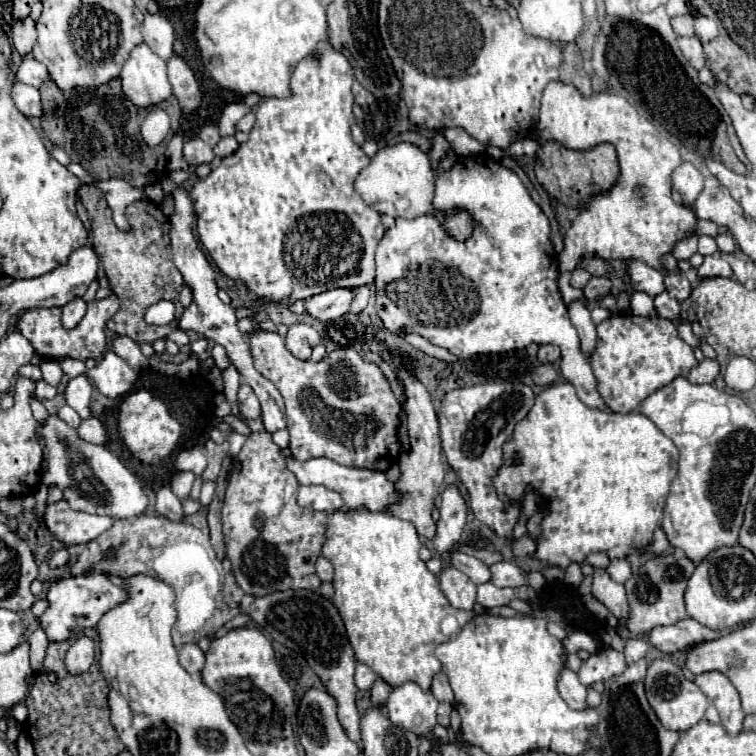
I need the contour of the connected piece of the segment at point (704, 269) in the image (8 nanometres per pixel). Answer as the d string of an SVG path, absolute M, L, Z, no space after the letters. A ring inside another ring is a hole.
M709 255L705 257L703 265L697 269L699 279L707 279L707 277L731 277L733 271L729 267L729 263L721 257L721 255Z

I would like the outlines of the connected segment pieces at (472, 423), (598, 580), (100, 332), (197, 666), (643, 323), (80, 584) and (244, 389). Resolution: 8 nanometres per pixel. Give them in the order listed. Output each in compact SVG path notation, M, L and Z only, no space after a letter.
M485 383L449 391L439 409L441 447L449 465L469 491L469 507L475 517L493 529L499 537L511 539L519 519L519 503L503 503L493 487L493 475L503 465L503 443L511 439L513 427L533 407L535 393L523 383Z
M595 569L593 573L593 585L591 595L603 603L617 619L623 619L629 613L625 587L621 583L615 583L605 569Z
M109 295L107 299L91 301L89 309L87 309L87 317L83 317L73 329L63 327L61 322L62 312L59 307L29 309L19 317L17 329L23 333L25 339L29 339L29 343L35 347L35 353L41 359L71 357L71 359L81 359L81 361L83 359L99 361L105 355L105 349L107 349L105 325L117 313L119 305L121 303L115 295Z
M195 643L183 645L183 649L179 653L179 661L191 675L197 675L197 673L201 673L201 669L205 665L205 653Z
M613 315L603 319L597 325L597 345L589 361L599 395L611 411L621 415L639 409L645 397L671 383L675 377L685 377L697 363L693 349L679 337L673 321L637 315Z
M95 571L79 577L65 577L65 579L53 581L45 599L49 607L39 617L39 627L47 633L49 641L67 641L79 635L85 627L95 627L105 611L113 609L115 605L127 599L127 593L121 587L113 585L105 573Z
M243 383L239 387L239 409L241 409L241 415L247 417L247 419L257 419L261 417L261 407L259 407L259 401L255 397L255 393L251 391L251 387L247 383Z

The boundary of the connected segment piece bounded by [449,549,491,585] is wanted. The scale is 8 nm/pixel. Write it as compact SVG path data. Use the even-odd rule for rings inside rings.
M449 551L449 555L451 555L451 563L459 569L459 571L463 571L475 585L479 585L479 583L487 583L489 579L491 579L491 571L489 571L489 567L485 565L485 563L481 563L479 559L475 559L475 557L471 557L471 555L467 555L467 553L461 553L461 551Z

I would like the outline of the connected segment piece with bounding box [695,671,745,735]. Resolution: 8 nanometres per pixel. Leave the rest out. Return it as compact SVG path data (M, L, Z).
M719 671L701 673L695 679L695 685L713 701L721 715L721 725L729 735L739 735L743 731L743 719L745 713L741 709L739 693L733 687L733 683L727 679L727 675Z

